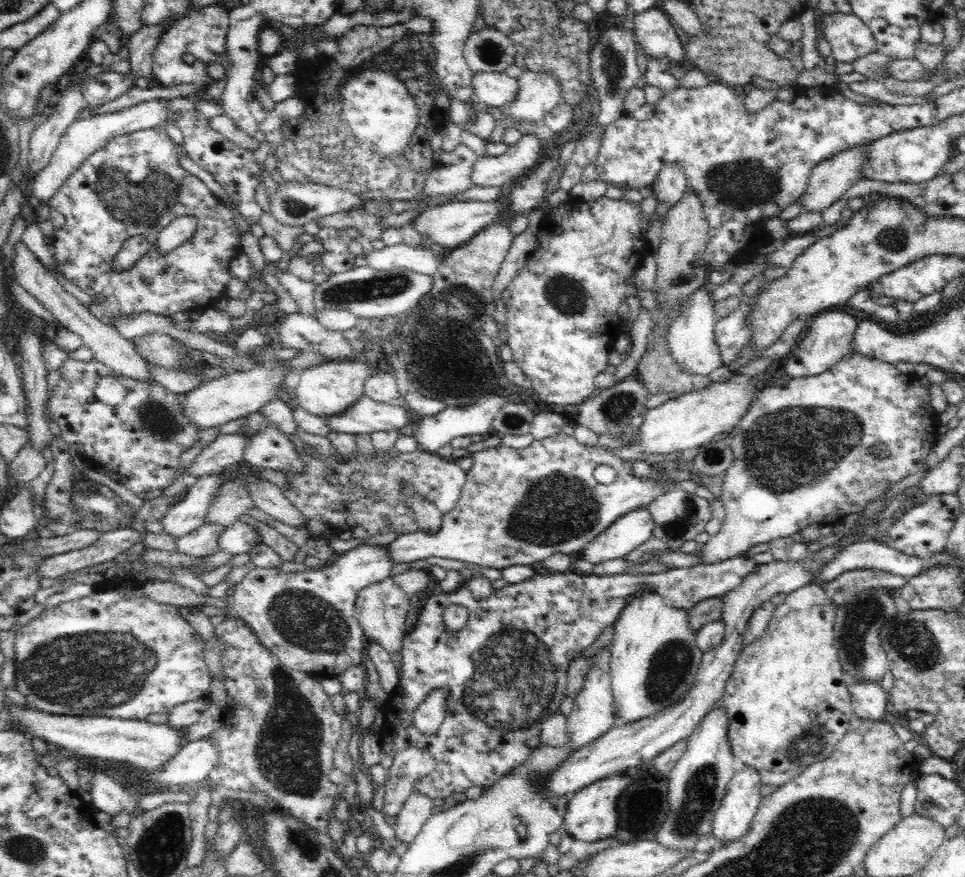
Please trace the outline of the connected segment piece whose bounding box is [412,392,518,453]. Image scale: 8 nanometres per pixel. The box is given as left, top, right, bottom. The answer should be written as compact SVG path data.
M501 392L482 395L479 399L472 406L447 407L438 414L419 418L418 424L413 426L412 436L414 436L416 442L423 446L424 450L436 453L439 448L448 444L452 439L463 436L470 437L472 434L483 436L486 432L491 432L493 419L496 418L500 408L508 402L518 401L516 394L508 395Z

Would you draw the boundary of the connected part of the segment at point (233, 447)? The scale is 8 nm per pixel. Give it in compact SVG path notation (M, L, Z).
M240 430L234 434L220 434L200 452L187 468L185 475L198 478L242 465L246 446L248 446L248 435Z

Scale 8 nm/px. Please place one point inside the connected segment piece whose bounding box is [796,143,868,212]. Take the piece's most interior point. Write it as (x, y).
(829, 179)

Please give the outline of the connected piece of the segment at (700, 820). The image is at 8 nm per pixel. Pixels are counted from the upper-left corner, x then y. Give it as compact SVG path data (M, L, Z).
M722 701L709 710L686 739L687 750L669 773L669 812L654 841L678 851L694 851L696 841L712 832L712 820L734 776L734 756L728 738L728 715Z

